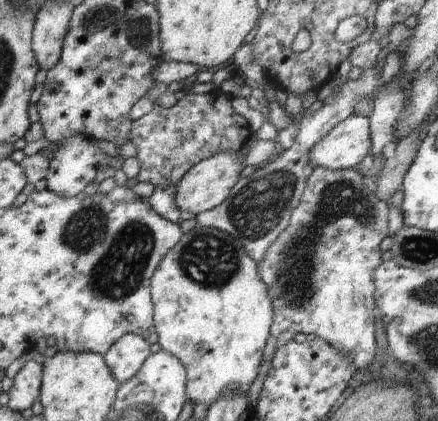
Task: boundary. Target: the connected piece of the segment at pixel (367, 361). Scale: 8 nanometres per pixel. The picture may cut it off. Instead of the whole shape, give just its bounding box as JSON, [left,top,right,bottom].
[258,167,390,372]

